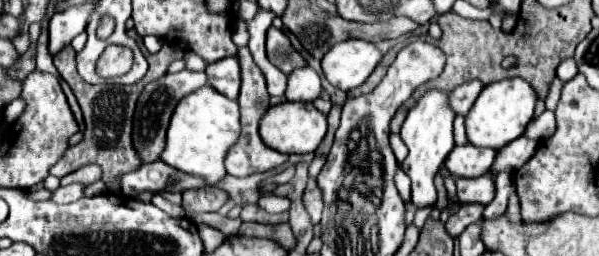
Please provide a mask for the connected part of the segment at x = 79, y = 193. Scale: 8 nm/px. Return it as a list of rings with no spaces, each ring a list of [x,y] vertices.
[[[69,184],[69,186],[61,186],[53,192],[53,202],[57,204],[69,204],[69,202],[77,202],[79,198],[83,198],[83,190],[85,184]]]

